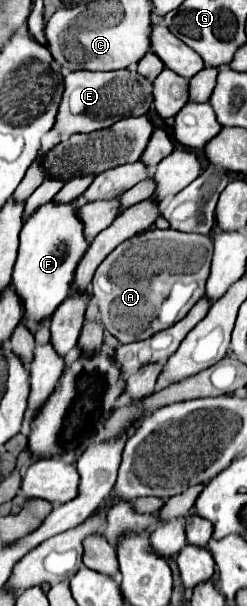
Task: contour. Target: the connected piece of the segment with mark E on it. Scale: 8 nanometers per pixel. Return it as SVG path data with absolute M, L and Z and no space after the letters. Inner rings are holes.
M121 69L107 73L73 71L65 77L65 93L59 105L55 127L51 131L61 139L69 139L75 133L91 133L97 129L105 129L119 119L131 117L131 109L133 115L145 115L151 109L151 101L153 101L153 83L141 77L135 69ZM115 101L117 101L117 117L115 117Z

